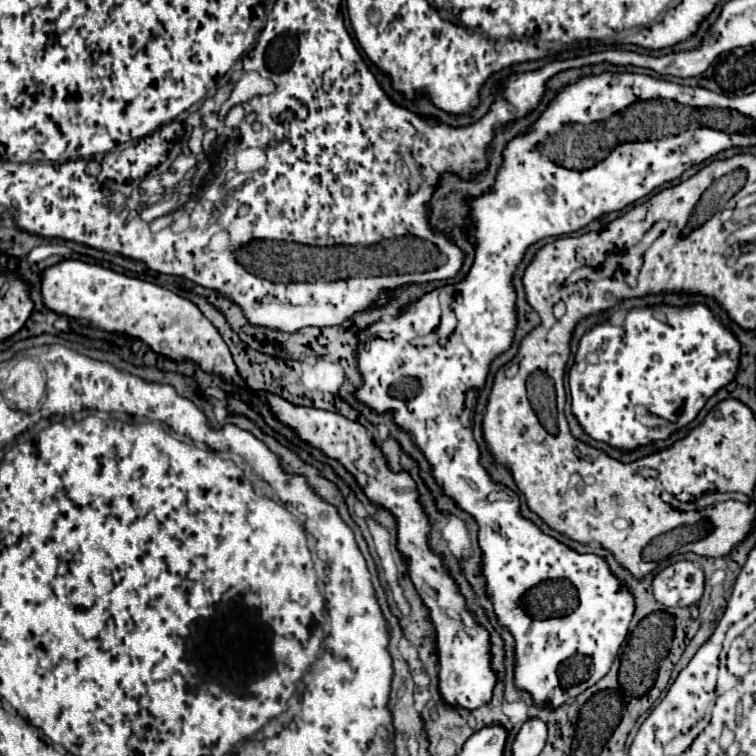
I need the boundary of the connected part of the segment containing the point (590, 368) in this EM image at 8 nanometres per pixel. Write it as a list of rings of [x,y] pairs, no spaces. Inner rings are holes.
[[[695,302],[685,306],[643,306],[631,308],[625,316],[625,326],[613,326],[611,322],[601,322],[587,330],[577,346],[575,364],[569,370],[569,390],[571,390],[571,410],[577,418],[579,426],[585,434],[589,434],[597,442],[605,442],[611,448],[621,452],[629,452],[629,448],[637,450],[639,446],[647,446],[661,438],[667,438],[665,432],[655,430],[669,428],[673,422],[673,434],[687,424],[691,424],[697,414],[705,408],[707,400],[715,396],[721,388],[731,384],[739,372],[741,360],[741,344],[737,336],[721,324],[721,320],[709,310],[709,306]],[[591,354],[595,354],[595,362],[591,362]],[[645,408],[649,414],[663,414],[665,426],[661,418],[653,418],[653,424],[645,424],[637,420],[637,410]]]

